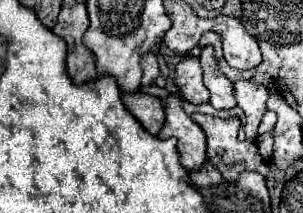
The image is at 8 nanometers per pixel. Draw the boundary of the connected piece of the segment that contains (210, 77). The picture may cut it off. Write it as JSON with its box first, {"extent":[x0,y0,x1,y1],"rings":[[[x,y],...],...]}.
{"extent":[199,46,235,110],"rings":[[[207,46],[199,54],[199,62],[203,68],[203,82],[211,94],[209,104],[217,110],[229,110],[235,108],[235,96],[233,96],[233,82],[227,80],[217,66],[217,60],[213,56],[213,48]]]}

